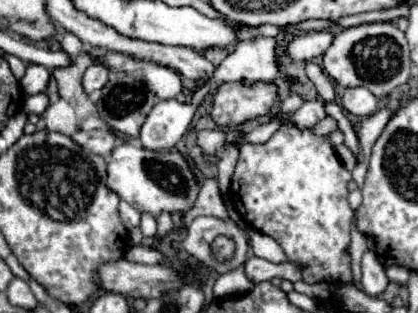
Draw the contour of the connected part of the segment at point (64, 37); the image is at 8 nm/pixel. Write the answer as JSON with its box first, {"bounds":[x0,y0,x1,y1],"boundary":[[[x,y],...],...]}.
{"bounds":[58,33,84,57],"boundary":[[[62,33],[60,39],[58,39],[58,43],[60,43],[60,47],[62,47],[66,53],[70,53],[72,57],[76,57],[76,55],[80,55],[80,53],[84,51],[84,45],[82,45],[80,39],[76,39],[76,35],[72,35],[72,33]]]}

